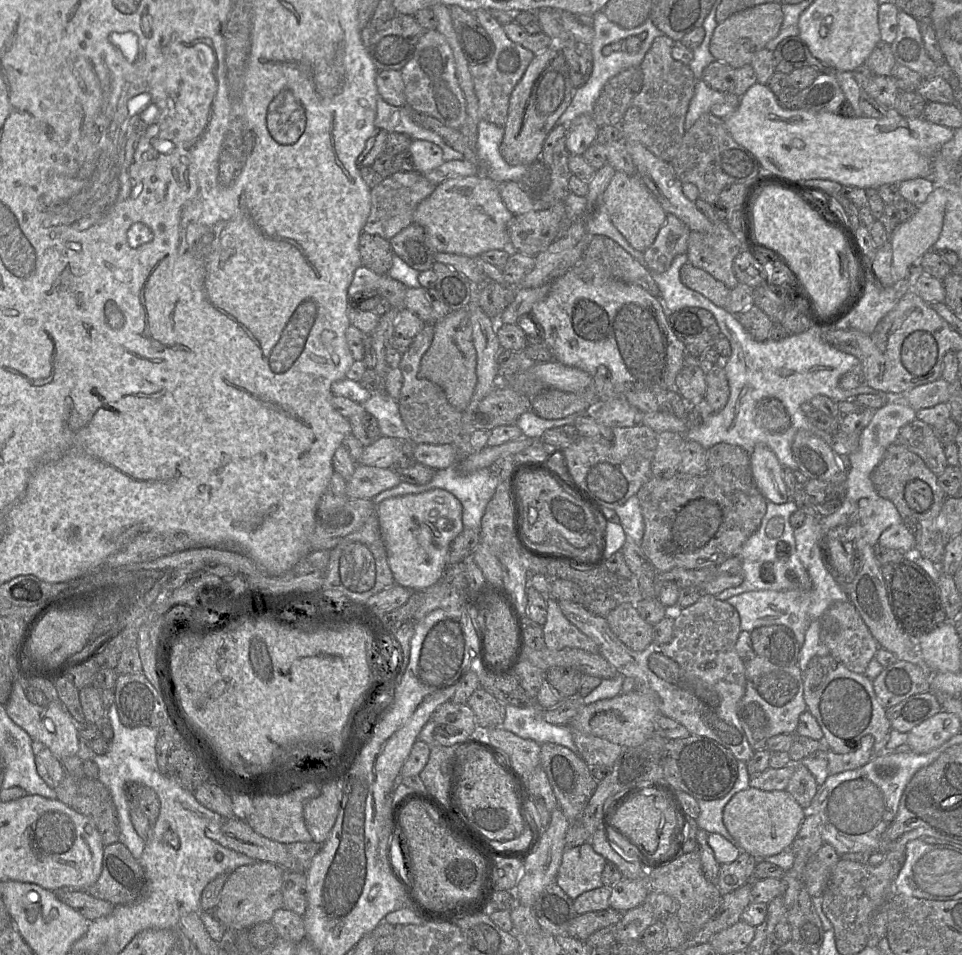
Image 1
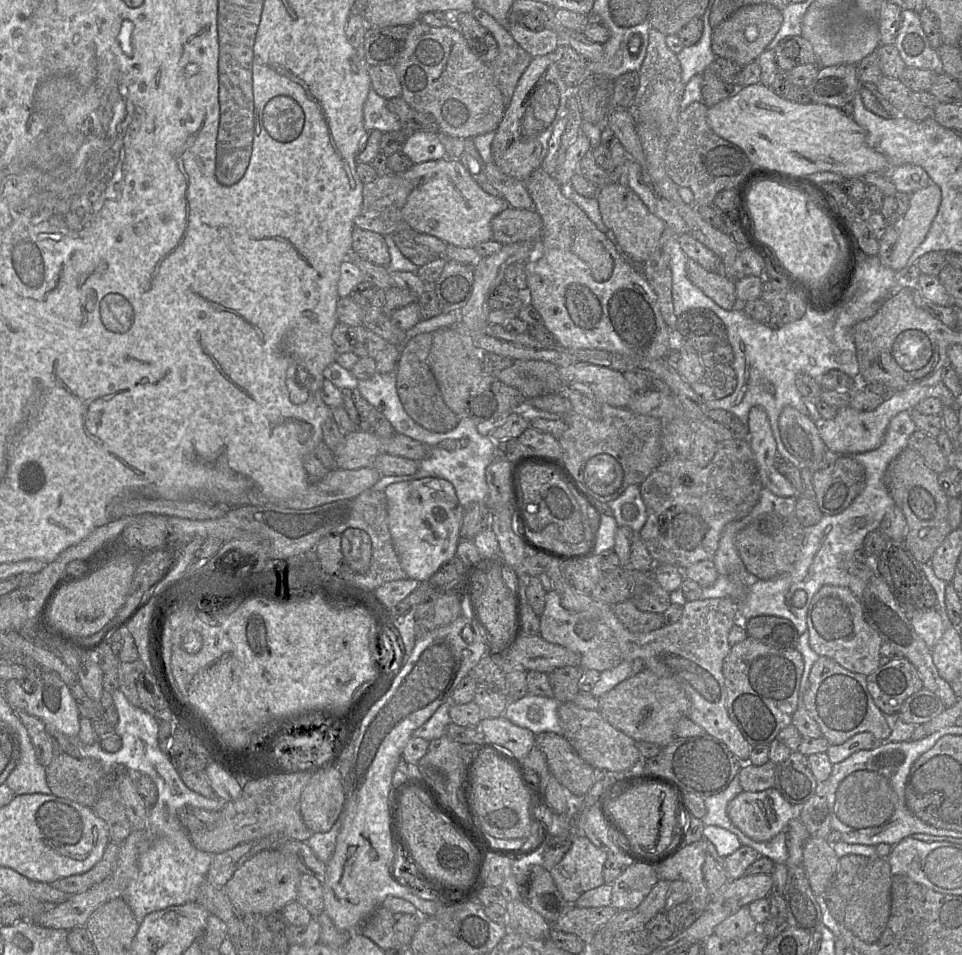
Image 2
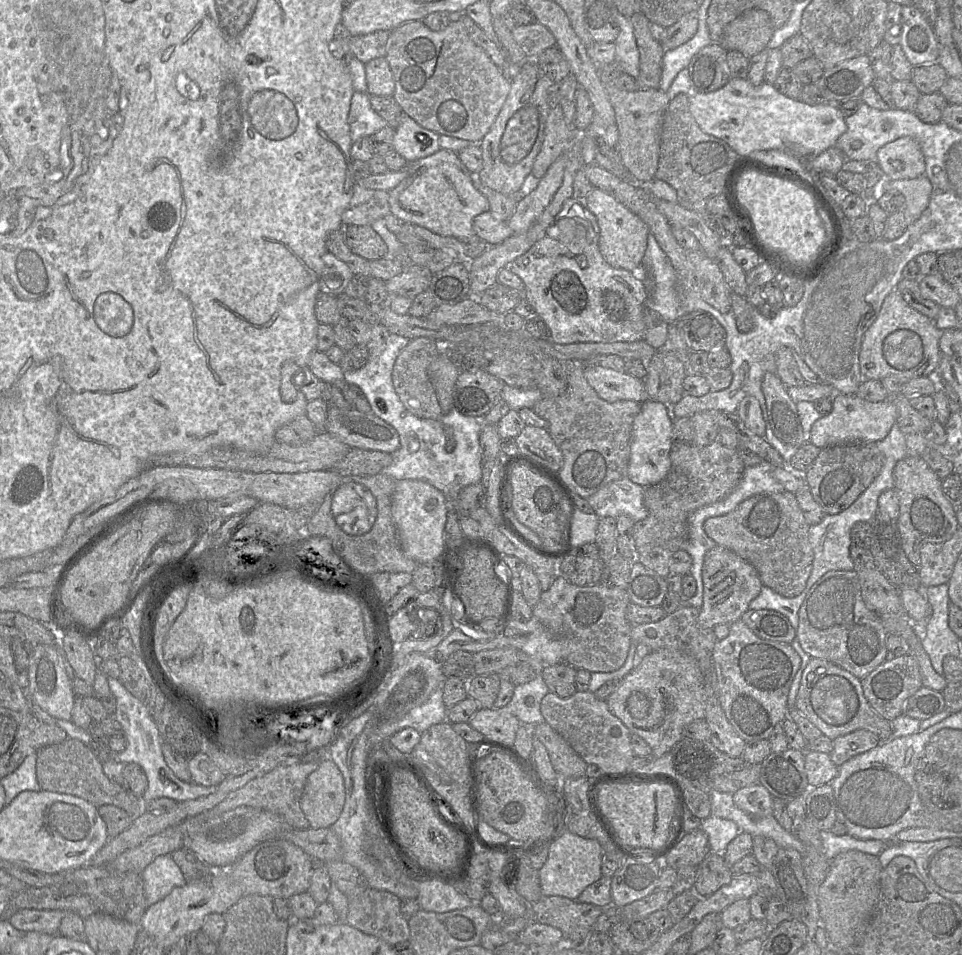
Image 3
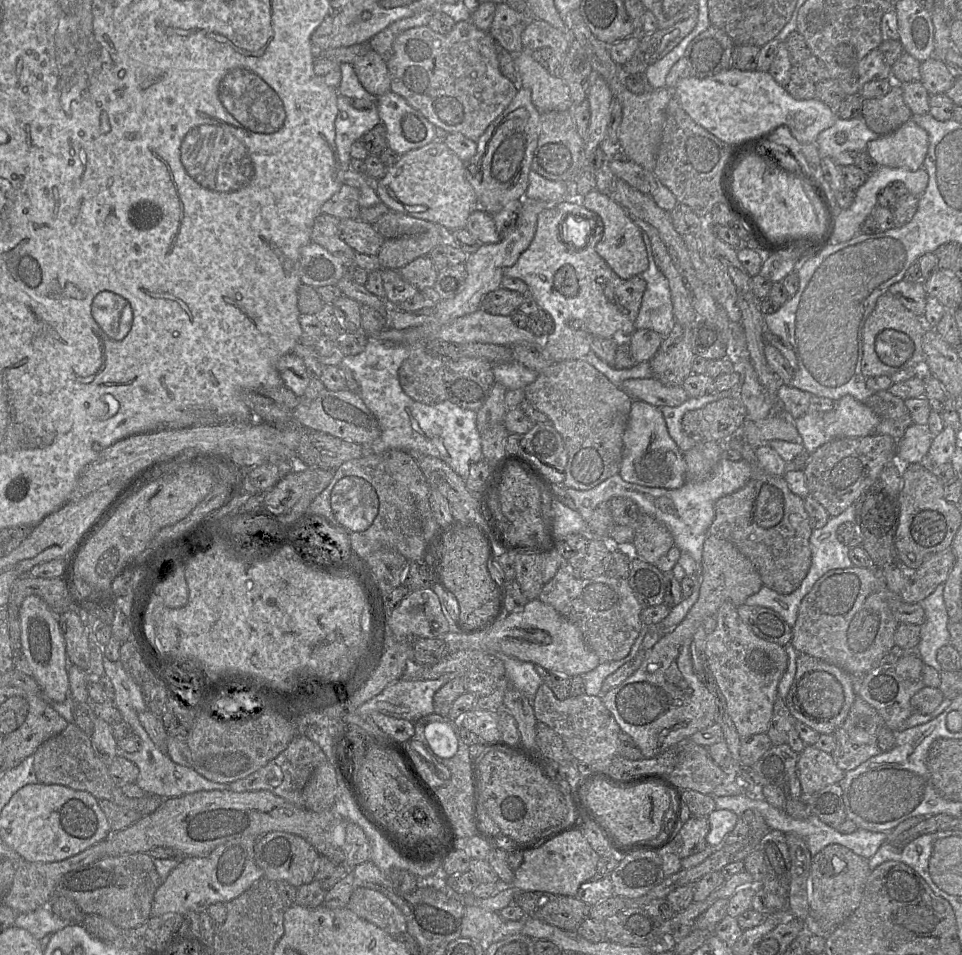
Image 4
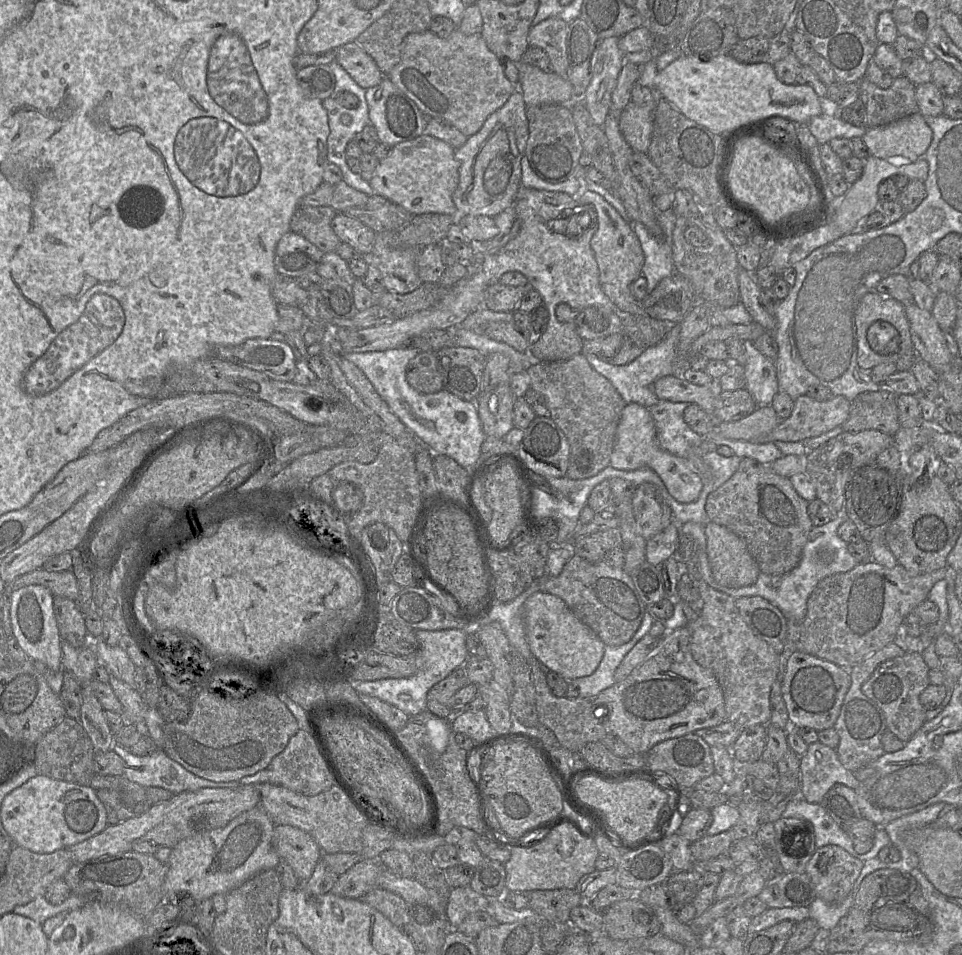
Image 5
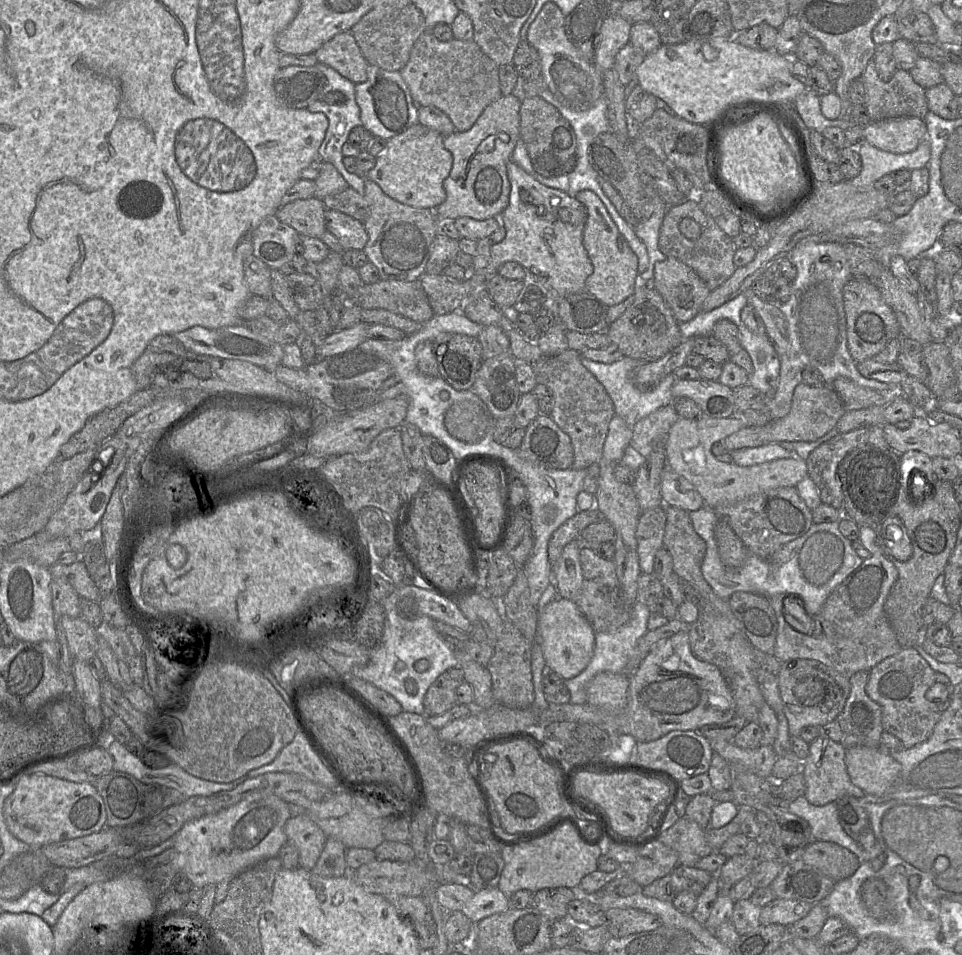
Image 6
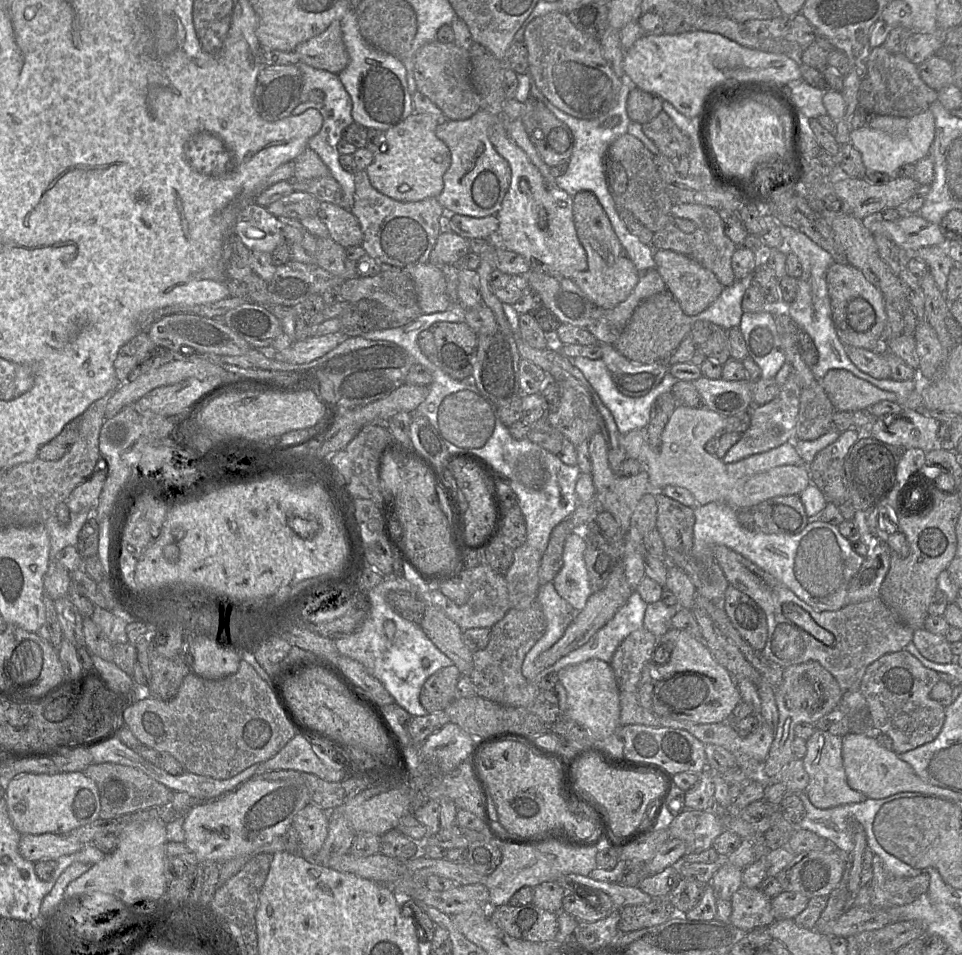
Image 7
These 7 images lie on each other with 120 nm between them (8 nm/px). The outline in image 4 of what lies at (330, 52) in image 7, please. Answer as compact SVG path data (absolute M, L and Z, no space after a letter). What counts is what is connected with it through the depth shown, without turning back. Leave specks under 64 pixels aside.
M369 50L353 64L354 71L364 89L372 95L381 96L390 91L390 76L386 62L374 50Z

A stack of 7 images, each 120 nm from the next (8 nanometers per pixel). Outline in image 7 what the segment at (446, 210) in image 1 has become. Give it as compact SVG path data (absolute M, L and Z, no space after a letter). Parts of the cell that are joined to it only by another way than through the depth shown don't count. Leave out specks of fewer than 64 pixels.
M414 112L385 131L385 143L365 169L371 185L380 193L400 202L416 202L437 197L443 190L443 176L451 164L448 146L436 135L437 118Z

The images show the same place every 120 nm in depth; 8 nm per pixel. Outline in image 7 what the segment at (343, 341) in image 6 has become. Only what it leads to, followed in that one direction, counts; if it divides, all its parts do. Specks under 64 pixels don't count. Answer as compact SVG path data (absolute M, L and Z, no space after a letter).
M340 333L328 334L320 337L308 337L307 339L302 341L294 341L291 347L280 352L275 351L273 346L271 346L271 350L266 352L272 354L275 359L282 362L292 364L305 364L324 356L325 354L333 350L335 347L337 347L344 339L345 336Z

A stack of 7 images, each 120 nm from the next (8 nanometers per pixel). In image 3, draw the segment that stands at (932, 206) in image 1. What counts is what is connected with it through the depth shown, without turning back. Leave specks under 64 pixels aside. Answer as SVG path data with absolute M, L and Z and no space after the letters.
M924 174L918 178L907 180L891 180L882 175L882 179L872 190L870 202L876 202L880 193L897 191L905 197L904 213L906 213L907 227L918 220L927 208L932 192L932 186Z

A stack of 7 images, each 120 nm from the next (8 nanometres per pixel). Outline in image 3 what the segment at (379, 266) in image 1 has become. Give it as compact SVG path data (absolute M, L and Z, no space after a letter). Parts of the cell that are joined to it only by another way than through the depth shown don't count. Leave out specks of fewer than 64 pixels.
M370 225L343 226L348 248L368 261L385 258L387 245Z

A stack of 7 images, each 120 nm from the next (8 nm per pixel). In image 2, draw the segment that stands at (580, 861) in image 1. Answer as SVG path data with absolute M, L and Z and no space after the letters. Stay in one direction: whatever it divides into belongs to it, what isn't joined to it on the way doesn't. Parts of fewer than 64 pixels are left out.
M584 834L575 835L570 848L549 871L562 897L569 904L586 891L605 883L603 868L607 853Z

